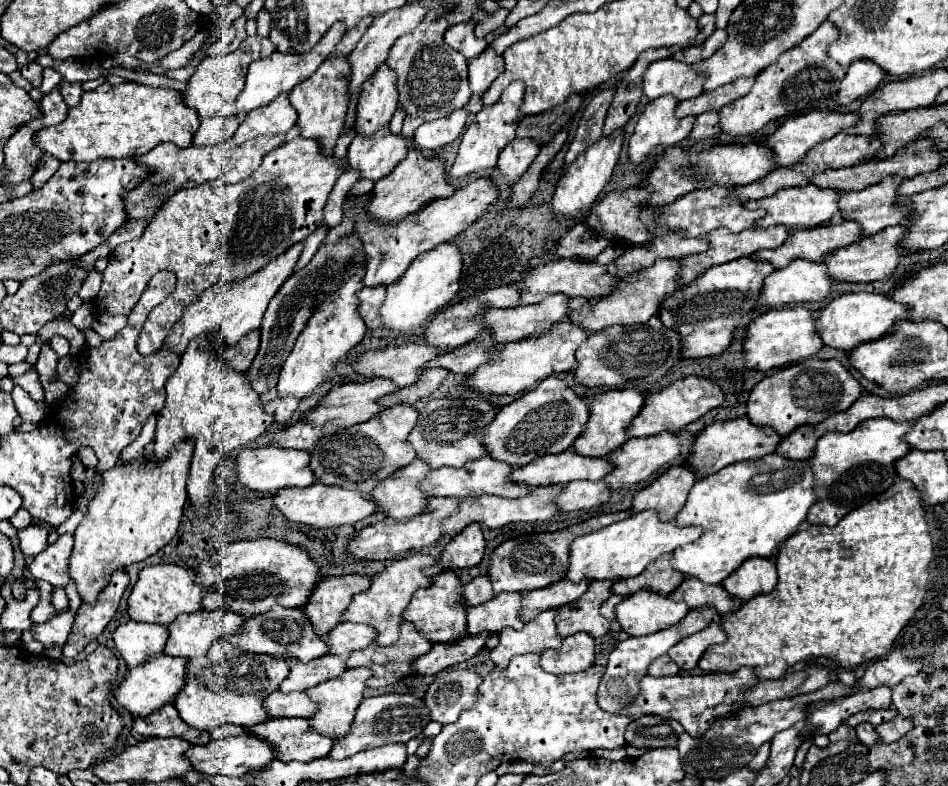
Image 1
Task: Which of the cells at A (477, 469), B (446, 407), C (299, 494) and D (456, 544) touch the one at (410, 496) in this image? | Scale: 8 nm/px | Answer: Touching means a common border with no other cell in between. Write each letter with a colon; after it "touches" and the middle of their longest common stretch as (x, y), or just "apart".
A: touches (420, 488)
B: touches (423, 462)
C: touches (374, 501)
D: apart

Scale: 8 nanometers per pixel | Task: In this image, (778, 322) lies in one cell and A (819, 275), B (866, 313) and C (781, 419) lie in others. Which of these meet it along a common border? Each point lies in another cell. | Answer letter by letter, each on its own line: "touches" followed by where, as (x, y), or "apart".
A: touches (776, 307)
B: touches (817, 331)
C: touches (796, 361)

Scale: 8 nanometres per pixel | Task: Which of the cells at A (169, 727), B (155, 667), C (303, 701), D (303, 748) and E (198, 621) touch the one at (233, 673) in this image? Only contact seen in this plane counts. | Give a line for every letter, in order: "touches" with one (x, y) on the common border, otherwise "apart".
A: touches (186, 722)
B: touches (183, 682)
C: touches (263, 702)
D: touches (258, 723)
E: touches (208, 650)

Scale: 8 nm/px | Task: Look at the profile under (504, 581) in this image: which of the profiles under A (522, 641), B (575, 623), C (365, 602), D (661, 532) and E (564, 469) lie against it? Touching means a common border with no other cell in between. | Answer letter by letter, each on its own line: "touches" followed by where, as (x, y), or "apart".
A: apart
B: apart
C: apart
D: touches (589, 533)
E: apart

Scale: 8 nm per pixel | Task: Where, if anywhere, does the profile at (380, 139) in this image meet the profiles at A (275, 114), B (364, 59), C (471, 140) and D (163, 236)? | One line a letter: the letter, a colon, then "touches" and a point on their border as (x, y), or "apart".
A: apart
B: apart
C: apart
D: touches (348, 163)

